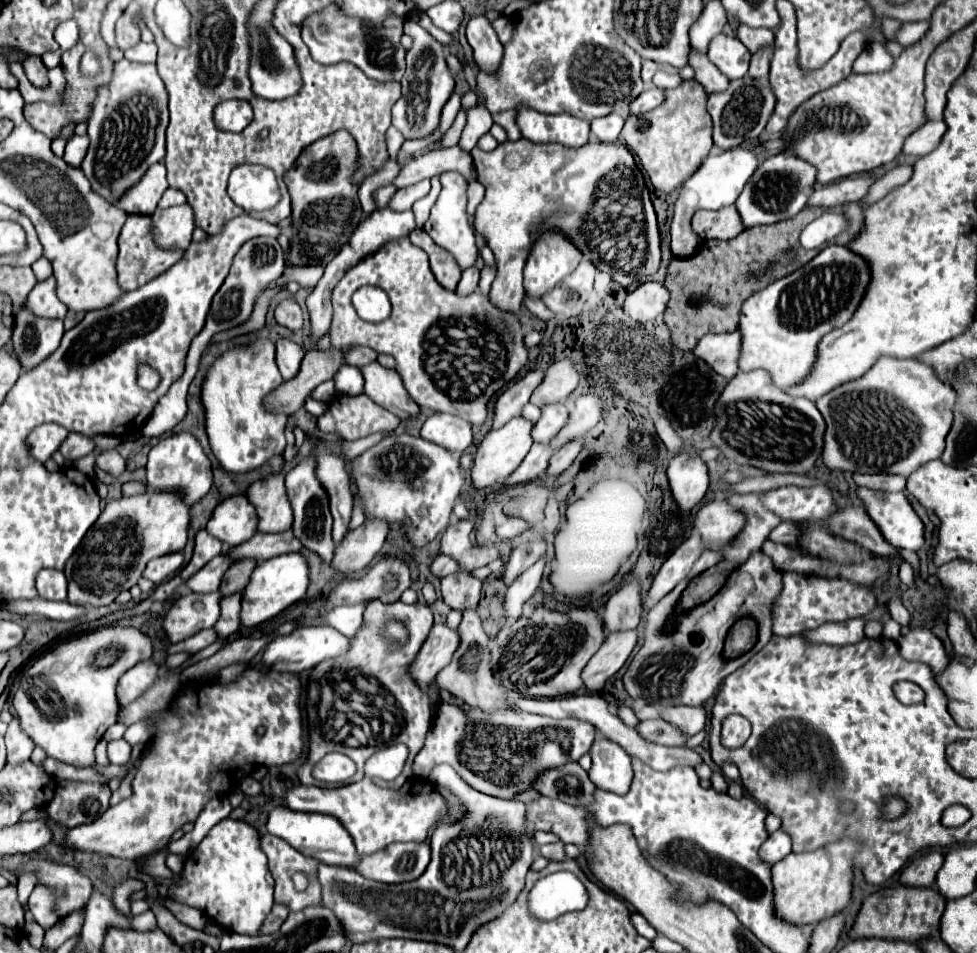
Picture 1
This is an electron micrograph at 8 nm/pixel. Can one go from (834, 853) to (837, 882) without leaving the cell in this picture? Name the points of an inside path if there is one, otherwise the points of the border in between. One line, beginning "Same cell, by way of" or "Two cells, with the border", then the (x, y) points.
Same cell, by way of (836, 868)

